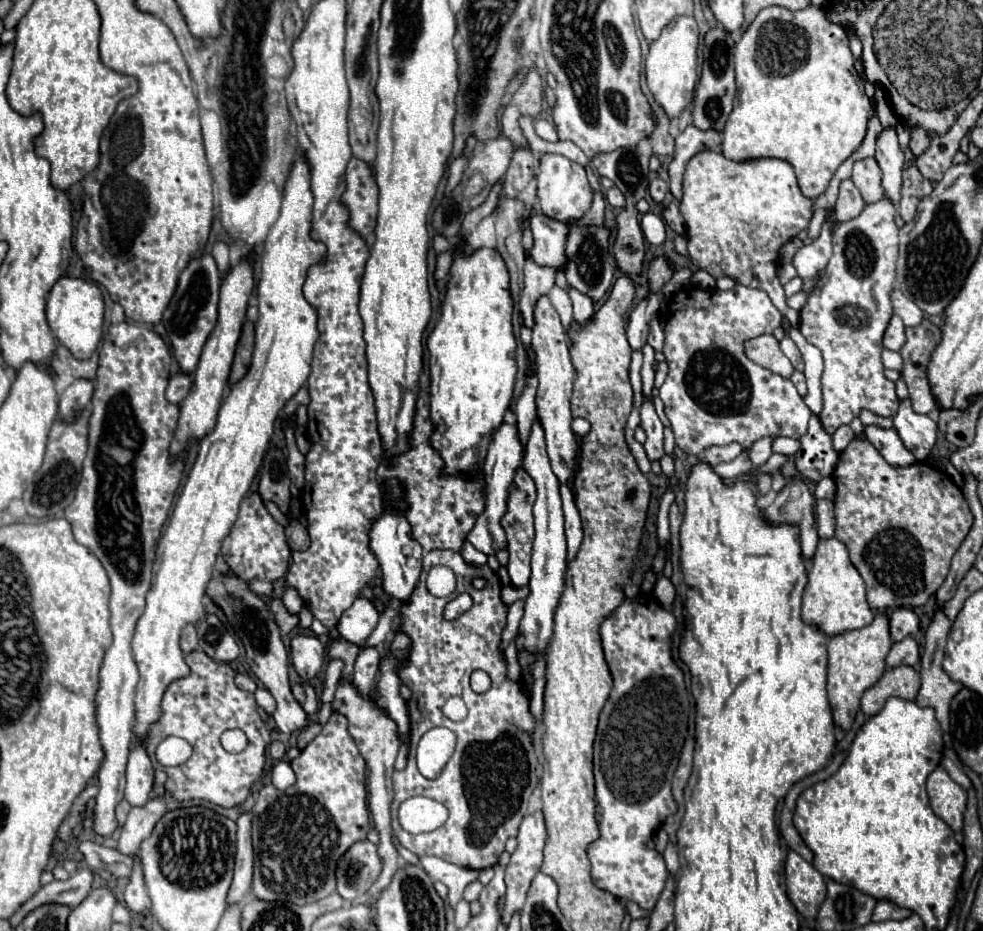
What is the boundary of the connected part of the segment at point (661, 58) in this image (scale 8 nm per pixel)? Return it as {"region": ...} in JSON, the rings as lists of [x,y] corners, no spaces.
{"region":[[[685,16],[665,26],[661,38],[649,46],[649,54],[645,60],[647,86],[655,96],[657,104],[665,110],[665,114],[671,120],[679,118],[681,112],[693,102],[693,90],[697,82],[697,44],[699,44],[697,22],[695,18]]]}

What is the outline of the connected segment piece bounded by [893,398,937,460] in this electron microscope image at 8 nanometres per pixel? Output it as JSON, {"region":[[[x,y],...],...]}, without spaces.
{"region":[[[909,398],[901,400],[893,422],[895,422],[895,428],[901,436],[901,440],[905,442],[905,448],[909,452],[913,452],[913,456],[917,460],[925,460],[929,456],[931,448],[935,446],[937,424],[929,416],[917,414],[913,410]]]}

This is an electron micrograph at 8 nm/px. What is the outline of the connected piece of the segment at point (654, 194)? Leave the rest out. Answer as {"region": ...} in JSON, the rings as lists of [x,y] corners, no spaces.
{"region":[[[661,178],[651,180],[651,184],[649,184],[649,194],[651,194],[651,198],[653,198],[655,202],[661,202],[661,200],[665,198],[665,194],[667,194],[667,184],[665,184]]]}

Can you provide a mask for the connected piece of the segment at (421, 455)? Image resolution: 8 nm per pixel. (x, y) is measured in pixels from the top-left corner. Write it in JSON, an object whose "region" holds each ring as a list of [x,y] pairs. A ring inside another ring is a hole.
{"region":[[[421,392],[417,398],[417,422],[413,424],[413,450],[409,450],[409,454],[401,454],[393,470],[385,470],[385,466],[379,466],[377,480],[381,482],[385,474],[397,474],[397,478],[405,482],[409,502],[407,518],[413,528],[413,538],[419,540],[423,552],[435,548],[449,548],[459,552],[461,542],[467,538],[469,530],[473,528],[473,522],[477,520],[477,514],[481,514],[481,506],[485,506],[485,502],[481,502],[481,480],[443,476],[441,456],[429,444],[431,434],[433,424],[429,418],[429,396]]]}

